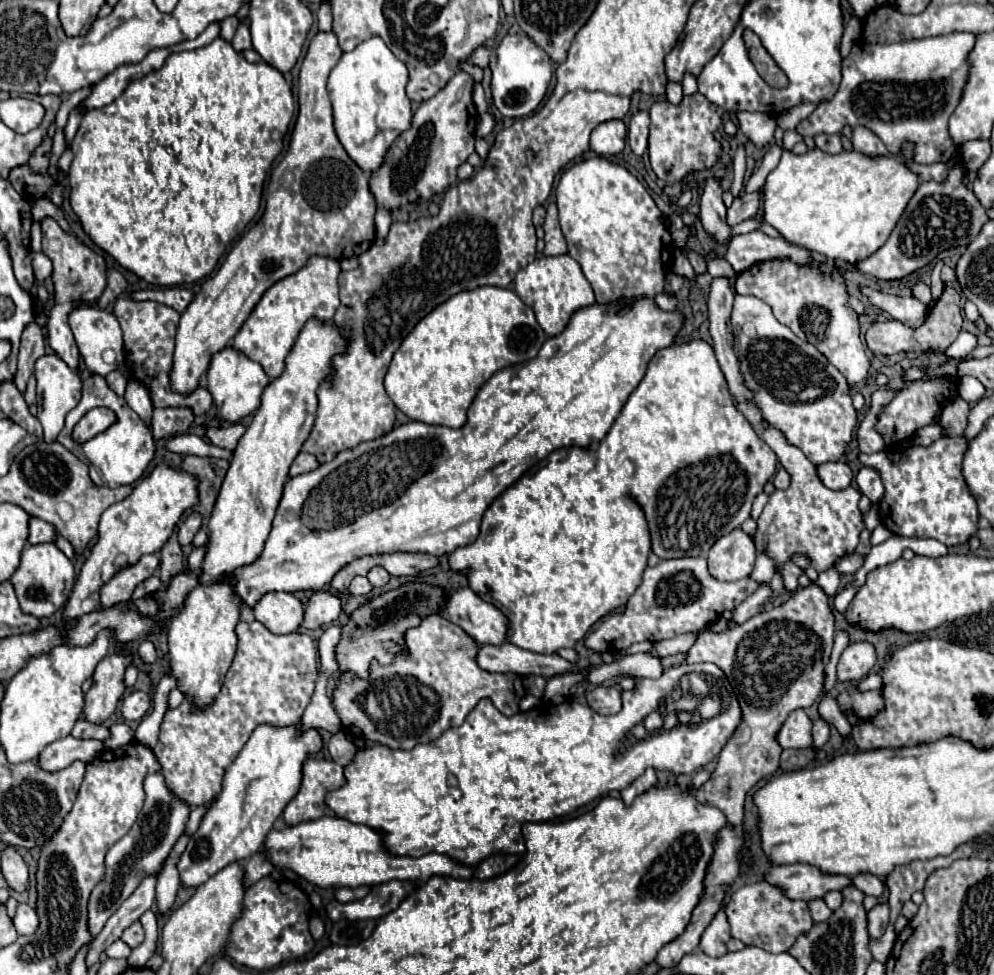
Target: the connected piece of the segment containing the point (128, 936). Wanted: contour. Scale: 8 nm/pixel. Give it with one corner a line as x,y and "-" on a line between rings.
140,922
130,924
130,926
124,930
122,940
124,940
130,948
136,948
136,946
144,940
144,930
142,930
142,924
140,924

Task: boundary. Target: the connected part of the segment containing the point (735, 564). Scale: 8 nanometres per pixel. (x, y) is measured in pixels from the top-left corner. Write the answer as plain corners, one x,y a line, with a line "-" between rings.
740,528
718,538
708,552
708,572
716,580
742,580
750,576
756,560
754,540

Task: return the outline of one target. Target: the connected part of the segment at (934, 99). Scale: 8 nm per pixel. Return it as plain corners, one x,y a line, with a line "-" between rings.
952,32
946,36
908,40
898,44
854,44
850,54
842,60
842,82
832,100
820,102
816,110
798,124
798,132
802,136
818,136
818,134
840,134
840,130
848,124
866,126
872,130
888,148
890,154
900,152
900,144
910,140
916,144
914,162
918,164
936,164
948,162
954,154
954,144
948,136
948,118
958,106
962,98
962,86
968,76
966,56
974,48
974,34
968,32

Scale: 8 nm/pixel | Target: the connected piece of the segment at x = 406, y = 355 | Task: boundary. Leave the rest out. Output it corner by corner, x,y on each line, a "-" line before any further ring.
478,286
474,290
466,290
462,294
454,294
454,298
448,298
446,302
442,302
442,306
436,306
430,314
426,314
426,318
422,318
422,322
418,322
418,326
414,326
414,330
402,340
400,348
396,350
392,362
390,362
390,368
388,368
388,374
384,378
384,388
390,396
390,400
396,404
396,408
400,412
404,412
410,420
418,420
418,422
424,422
424,424
438,424
438,426
448,426
448,428
462,428
464,422
466,422
466,412
468,412
468,406
472,404
476,392
480,390
480,386
498,370
506,368
506,366
512,366
516,362
526,362
526,360
532,360
538,350
542,348
544,344
544,330
540,328
540,324
536,322
534,318
534,312
532,308
528,308
528,314
526,314
526,304
510,290
510,288
496,288
496,286

